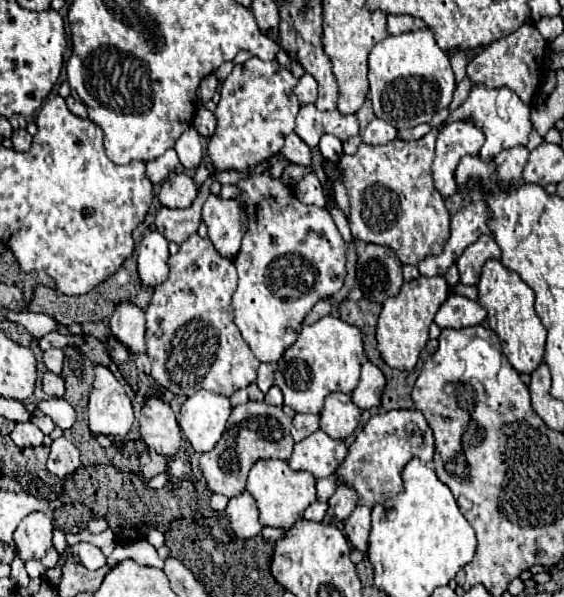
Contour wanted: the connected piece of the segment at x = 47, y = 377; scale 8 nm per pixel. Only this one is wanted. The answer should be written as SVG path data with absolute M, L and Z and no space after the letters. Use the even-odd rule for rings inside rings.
M45 372L43 374L43 392L49 394L51 398L61 398L65 394L65 382L61 376Z

